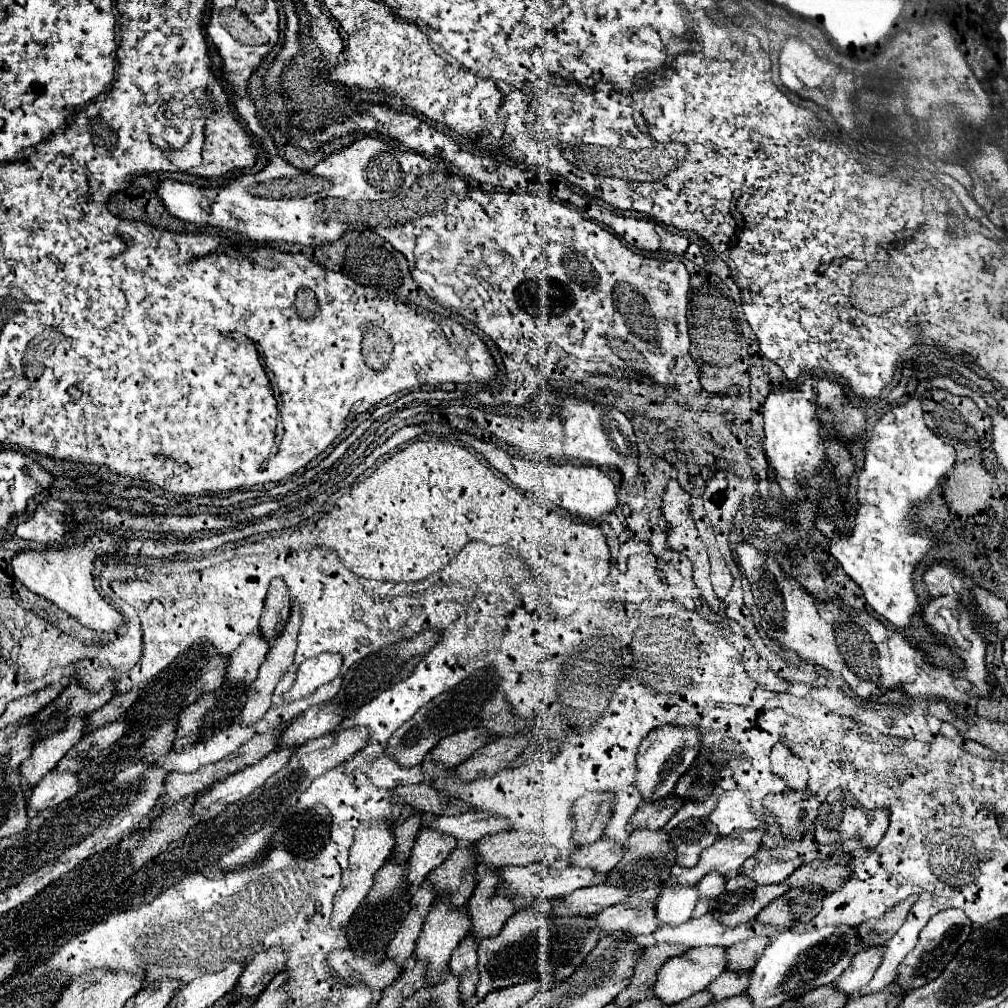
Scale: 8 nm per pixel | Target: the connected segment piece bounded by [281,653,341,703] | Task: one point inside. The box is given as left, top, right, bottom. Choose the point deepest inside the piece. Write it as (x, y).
(311, 674)

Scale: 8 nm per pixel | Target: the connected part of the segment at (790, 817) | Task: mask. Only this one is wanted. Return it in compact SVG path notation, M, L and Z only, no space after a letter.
M785 791L763 801L765 811L777 819L781 835L793 841L799 841L811 829L819 805L819 799L811 797L809 791Z

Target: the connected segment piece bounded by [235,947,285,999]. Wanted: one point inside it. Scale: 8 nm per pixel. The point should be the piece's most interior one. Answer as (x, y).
(259, 971)

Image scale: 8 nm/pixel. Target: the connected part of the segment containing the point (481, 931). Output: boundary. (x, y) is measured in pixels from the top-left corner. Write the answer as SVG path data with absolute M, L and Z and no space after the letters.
M485 867L479 873L477 887L465 905L471 921L469 935L473 935L475 941L499 935L503 923L515 913L513 899L507 899L495 893L495 887L497 887L495 871L497 869Z

